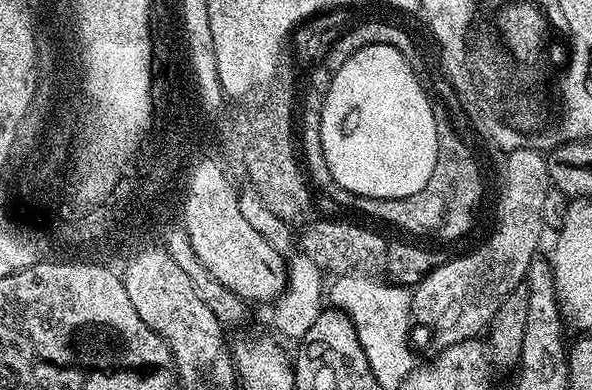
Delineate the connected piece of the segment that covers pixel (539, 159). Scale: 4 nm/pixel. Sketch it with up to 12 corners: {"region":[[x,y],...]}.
{"region":[[507,152],[500,224],[417,284],[437,348],[475,339],[528,278],[548,160]]}

